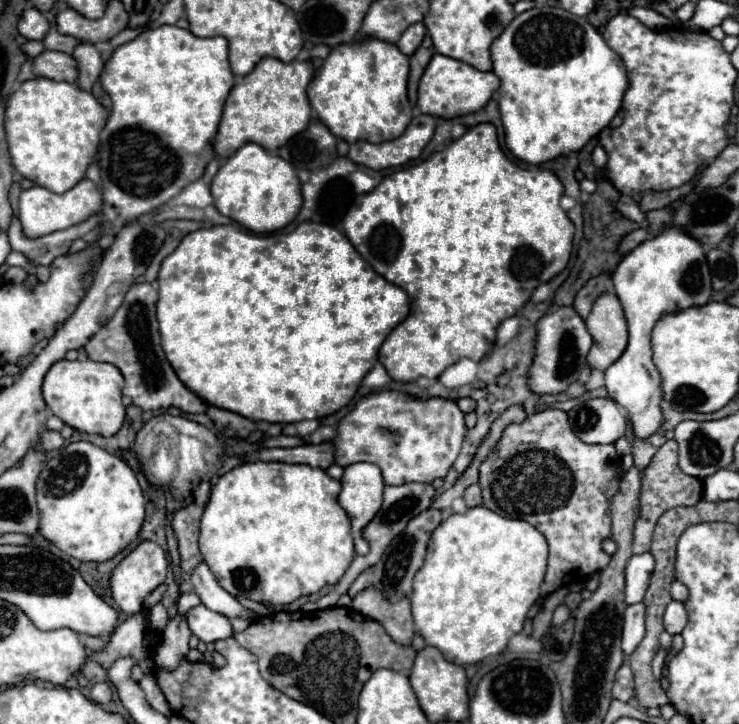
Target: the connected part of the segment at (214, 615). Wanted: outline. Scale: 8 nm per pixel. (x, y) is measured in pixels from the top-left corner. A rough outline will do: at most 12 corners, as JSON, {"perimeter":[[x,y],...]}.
{"perimeter":[[199,604],[187,612],[203,642],[233,636],[227,616]]}

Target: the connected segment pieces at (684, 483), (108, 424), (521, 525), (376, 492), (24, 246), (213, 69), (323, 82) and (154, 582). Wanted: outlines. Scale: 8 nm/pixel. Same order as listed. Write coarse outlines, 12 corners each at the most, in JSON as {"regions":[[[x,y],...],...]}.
{"regions":[[[667,440],[641,476],[633,552],[649,552],[659,516],[701,500]],[[59,360],[47,408],[71,428],[113,436],[125,420],[113,364]],[[485,506],[449,514],[411,614],[453,664],[523,630],[545,536]],[[377,464],[345,468],[337,500],[355,536],[381,508]],[[99,214],[37,240],[21,236],[13,216],[9,244],[31,262],[49,266],[73,240],[89,236]],[[143,30],[101,72],[103,226],[199,180],[223,36]],[[391,42],[335,46],[307,88],[319,120],[385,142],[411,120],[409,58]],[[145,540],[111,572],[111,598],[127,614],[165,582],[167,558]]]}

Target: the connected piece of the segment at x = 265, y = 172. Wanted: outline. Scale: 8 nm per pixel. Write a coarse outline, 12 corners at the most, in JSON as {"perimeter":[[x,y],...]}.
{"perimeter":[[241,146],[211,180],[215,208],[255,234],[301,208],[289,162]]}

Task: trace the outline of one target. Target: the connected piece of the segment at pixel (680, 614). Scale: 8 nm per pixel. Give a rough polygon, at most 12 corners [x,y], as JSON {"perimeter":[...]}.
{"perimeter":[[683,602],[667,604],[663,624],[669,634],[681,634],[687,616]]}

